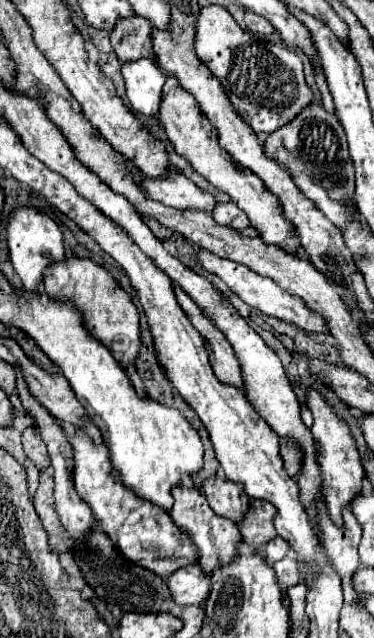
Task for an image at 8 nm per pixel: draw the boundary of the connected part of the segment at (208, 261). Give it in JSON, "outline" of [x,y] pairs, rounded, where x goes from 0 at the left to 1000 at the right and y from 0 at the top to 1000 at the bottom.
{"outline":[[[527,389],[521,392],[521,401],[527,401],[527,411],[564,429],[580,429],[650,473],[660,473],[666,480],[698,486],[703,492],[714,495],[730,495],[730,498],[746,498],[746,502],[762,502],[762,505],[789,505],[794,511],[826,517],[826,520],[874,520],[874,508],[869,502],[832,489],[805,467],[789,467],[783,461],[767,461],[762,455],[751,455],[730,439],[709,436],[709,433],[693,433],[693,429],[676,429],[676,423],[666,423],[660,417],[644,417],[634,411],[618,411],[607,404],[586,404],[575,398],[559,398],[553,392],[537,392]]]}

